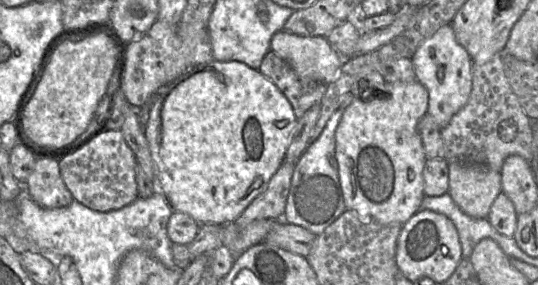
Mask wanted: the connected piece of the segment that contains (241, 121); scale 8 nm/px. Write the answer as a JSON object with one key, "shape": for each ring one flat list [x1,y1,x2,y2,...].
{"shape":[[211,60,197,65,175,79,168,86,159,89,155,96,155,102,152,104,148,121,143,127,143,131,157,169,160,192,164,195,173,211,188,214,200,225,224,225,234,221,265,190,269,180,285,160,285,153,297,121,289,101,276,85,258,70,234,60]]}

